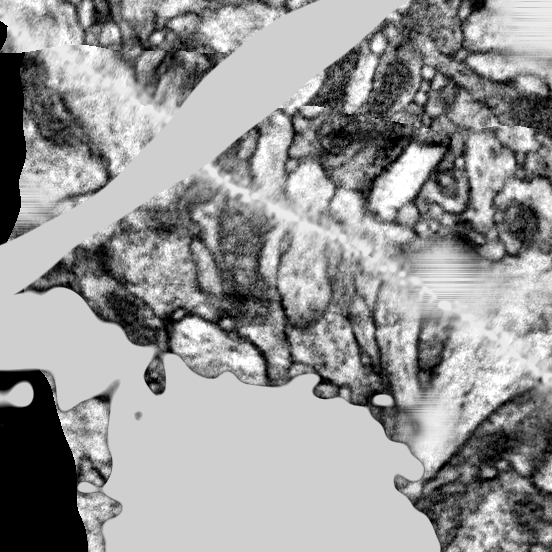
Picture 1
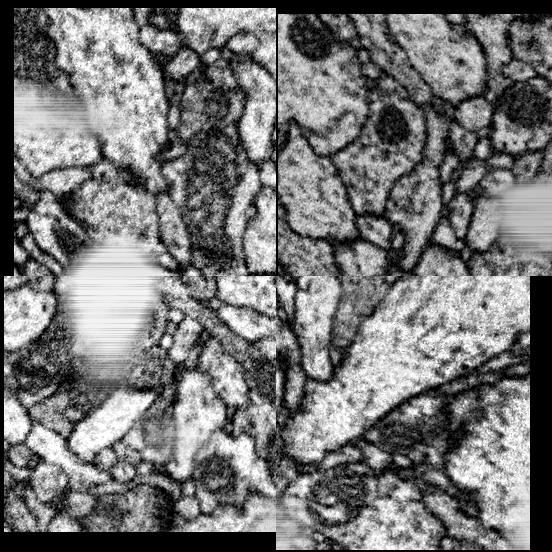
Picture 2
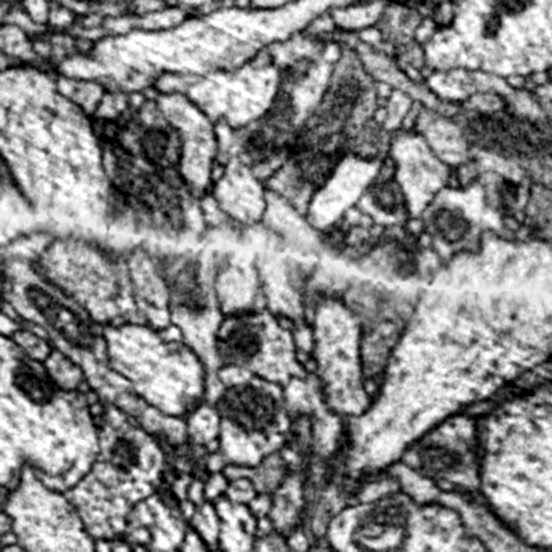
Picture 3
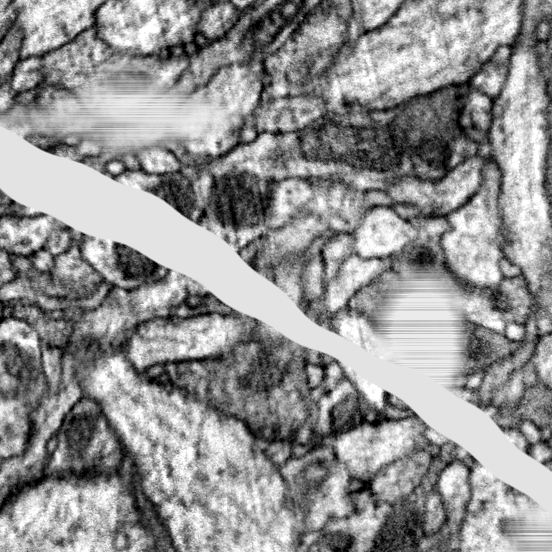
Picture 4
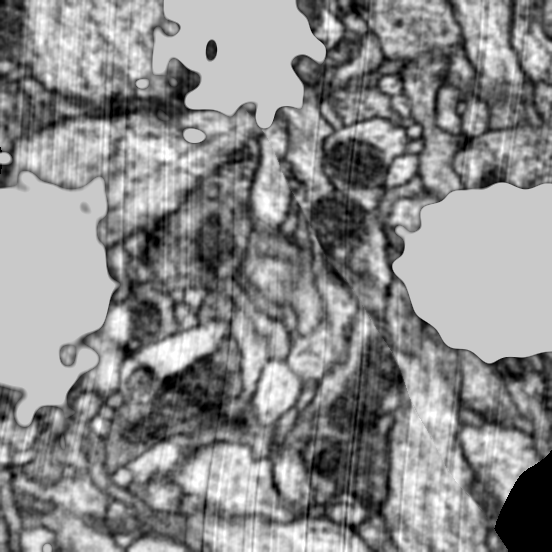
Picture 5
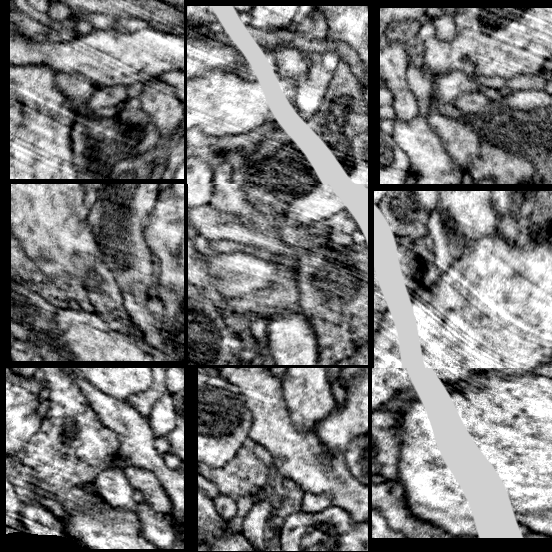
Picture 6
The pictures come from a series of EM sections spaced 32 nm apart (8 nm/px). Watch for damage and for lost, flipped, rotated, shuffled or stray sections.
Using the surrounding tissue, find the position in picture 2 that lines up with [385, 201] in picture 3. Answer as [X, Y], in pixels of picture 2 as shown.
[155, 436]

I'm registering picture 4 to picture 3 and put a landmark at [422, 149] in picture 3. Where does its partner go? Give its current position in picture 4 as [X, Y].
[390, 453]

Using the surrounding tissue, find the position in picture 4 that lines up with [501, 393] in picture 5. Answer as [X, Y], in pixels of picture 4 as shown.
[321, 8]

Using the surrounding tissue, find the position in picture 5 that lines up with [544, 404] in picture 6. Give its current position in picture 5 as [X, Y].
[61, 52]

